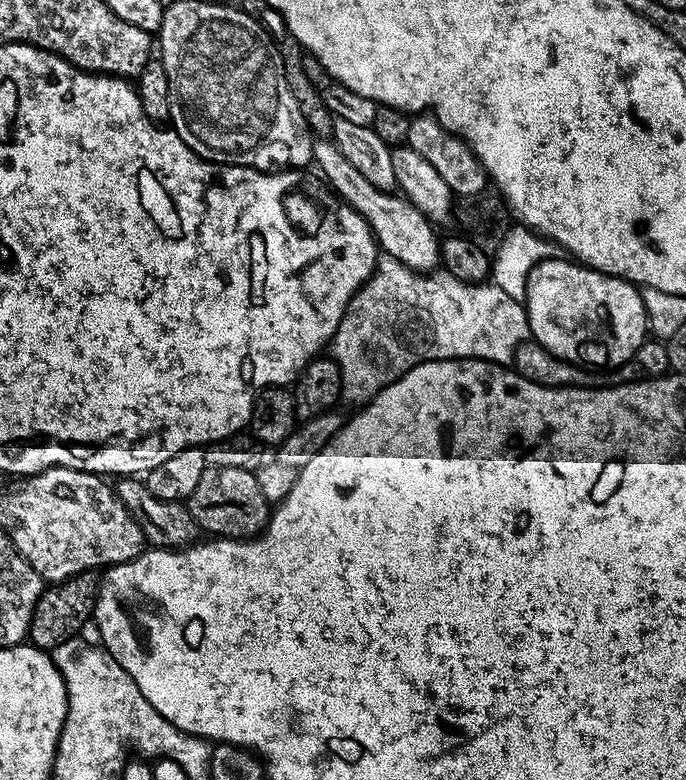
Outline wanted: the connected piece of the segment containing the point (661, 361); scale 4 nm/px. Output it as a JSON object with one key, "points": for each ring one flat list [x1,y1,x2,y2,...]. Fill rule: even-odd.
{"points":[[645,339,644,344,638,346,636,355,632,359,611,370,589,370,579,364,571,364,554,354,550,354,550,350,546,350,541,344,535,342,520,344,514,354,512,364,514,371,522,378,526,378,535,384,541,384,543,388,598,388,601,385,609,388,615,384,629,384,635,380,663,376,669,371,667,343,660,341,659,344,658,341,652,339]]}

